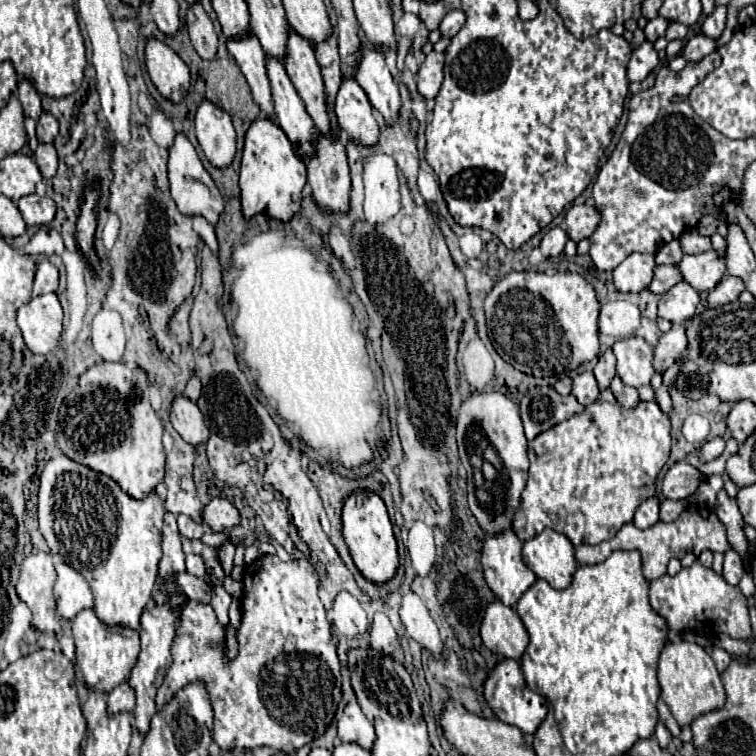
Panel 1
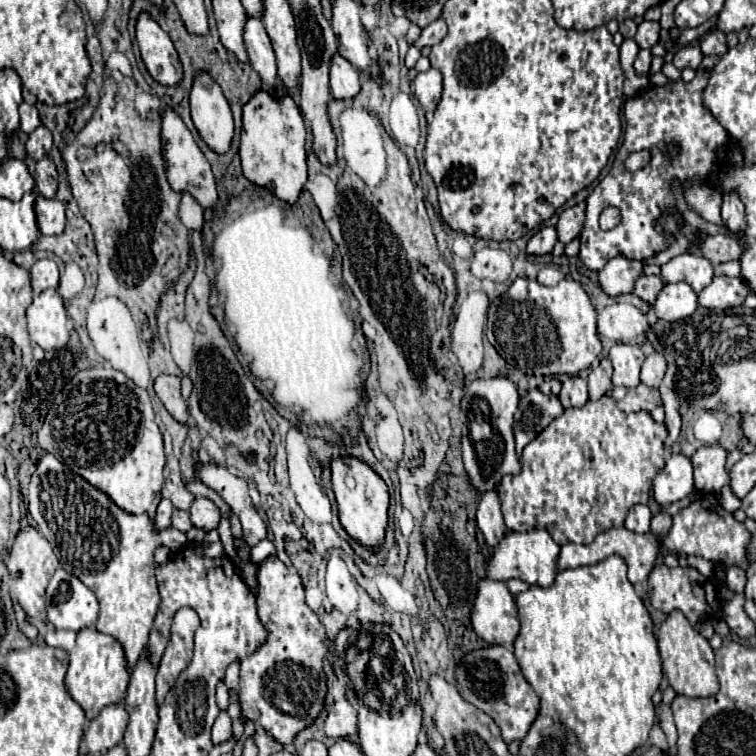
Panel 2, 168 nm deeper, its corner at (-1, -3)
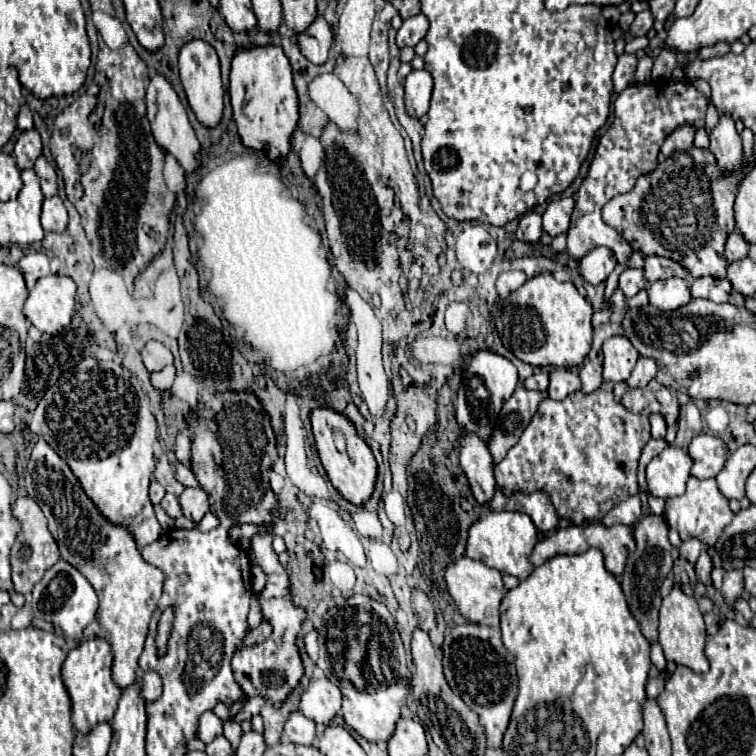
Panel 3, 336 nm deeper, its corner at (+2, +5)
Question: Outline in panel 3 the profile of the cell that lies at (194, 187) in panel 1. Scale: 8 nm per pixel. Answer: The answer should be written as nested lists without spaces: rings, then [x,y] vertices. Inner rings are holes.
[[[153,75],[149,81],[149,87],[147,87],[147,119],[151,123],[151,131],[153,131],[157,145],[165,153],[173,155],[179,161],[179,165],[185,169],[185,173],[195,173],[199,169],[195,155],[201,151],[201,145],[187,119],[185,107],[181,105],[181,101],[179,101],[177,93],[173,91],[173,87],[169,85],[169,81],[163,79],[161,75]]]

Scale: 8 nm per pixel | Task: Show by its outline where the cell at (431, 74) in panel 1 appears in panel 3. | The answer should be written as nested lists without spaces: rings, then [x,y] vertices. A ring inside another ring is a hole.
[[[411,71],[405,79],[405,105],[413,117],[423,117],[429,111],[429,99],[433,91],[433,77],[429,71]]]

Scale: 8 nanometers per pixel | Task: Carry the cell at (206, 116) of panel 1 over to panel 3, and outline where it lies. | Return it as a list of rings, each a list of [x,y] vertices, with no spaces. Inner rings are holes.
[[[199,39],[183,45],[179,53],[179,77],[187,93],[189,107],[197,115],[199,123],[203,123],[205,127],[219,125],[219,121],[223,119],[223,87],[221,87],[221,71],[215,49]]]

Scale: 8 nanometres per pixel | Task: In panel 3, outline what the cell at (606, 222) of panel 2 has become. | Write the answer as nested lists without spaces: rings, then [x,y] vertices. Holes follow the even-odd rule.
[[[693,147],[687,153],[675,153],[665,163],[659,163],[653,173],[639,177],[639,183],[635,189],[631,189],[631,193],[615,195],[603,205],[601,213],[603,221],[617,229],[635,251],[679,261],[691,273],[691,277],[725,277],[727,261],[723,257],[723,241],[727,239],[727,233],[735,231],[733,201],[737,185],[739,181],[723,181],[723,177],[719,177],[719,169],[715,169],[715,157],[711,157],[711,151]]]

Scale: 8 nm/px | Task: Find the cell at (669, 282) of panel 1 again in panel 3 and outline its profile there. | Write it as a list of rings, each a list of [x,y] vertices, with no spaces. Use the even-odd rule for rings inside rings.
[[[625,269],[619,277],[619,287],[625,293],[625,297],[633,297],[641,289],[647,287],[647,279],[643,269]]]

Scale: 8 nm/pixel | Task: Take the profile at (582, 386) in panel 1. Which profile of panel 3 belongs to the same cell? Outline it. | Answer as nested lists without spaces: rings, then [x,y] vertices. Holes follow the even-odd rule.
[[[565,367],[553,369],[551,375],[549,375],[549,381],[551,383],[549,383],[547,393],[549,393],[551,399],[557,399],[557,401],[561,401],[569,393],[575,393],[575,391],[581,389],[579,375],[575,371],[571,371],[571,369],[565,369]]]

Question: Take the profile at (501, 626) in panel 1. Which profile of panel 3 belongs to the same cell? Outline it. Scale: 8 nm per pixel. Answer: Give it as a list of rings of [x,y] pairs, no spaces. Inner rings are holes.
[[[461,557],[459,561],[455,561],[453,565],[447,567],[445,581],[447,581],[447,589],[463,617],[467,617],[471,623],[499,627],[499,603],[505,595],[505,585],[503,585],[503,577],[497,569],[491,569],[491,567],[483,565],[481,561]]]

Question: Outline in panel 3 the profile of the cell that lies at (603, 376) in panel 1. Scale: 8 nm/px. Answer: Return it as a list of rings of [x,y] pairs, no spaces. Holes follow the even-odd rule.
[[[595,347],[595,349],[589,351],[589,355],[585,357],[583,367],[579,371],[583,393],[593,393],[595,389],[601,387],[601,383],[603,383],[601,371],[603,371],[603,353],[601,353],[599,347]]]

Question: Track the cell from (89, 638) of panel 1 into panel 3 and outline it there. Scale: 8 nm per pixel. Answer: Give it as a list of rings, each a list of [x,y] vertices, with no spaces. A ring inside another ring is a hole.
[[[91,637],[91,639],[83,639],[75,649],[71,649],[61,667],[63,683],[73,703],[71,721],[79,733],[87,733],[93,725],[113,719],[117,701],[121,697],[121,689],[115,685],[111,677],[111,665],[113,665],[111,645],[101,637]]]

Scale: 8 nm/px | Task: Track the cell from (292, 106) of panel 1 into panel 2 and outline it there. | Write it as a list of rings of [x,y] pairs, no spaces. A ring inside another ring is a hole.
[[[246,17],[244,25],[244,45],[250,57],[252,67],[260,73],[264,89],[276,89],[278,95],[284,95],[286,89],[276,75],[276,57],[270,43],[270,37],[258,17]]]

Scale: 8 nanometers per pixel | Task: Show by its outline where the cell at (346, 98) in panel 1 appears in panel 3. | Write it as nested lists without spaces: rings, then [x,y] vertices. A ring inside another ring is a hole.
[[[319,15],[315,19],[315,23],[311,25],[311,29],[307,29],[307,33],[297,37],[299,49],[301,53],[315,65],[323,65],[329,57],[329,49],[333,45],[333,31],[329,27],[329,23]]]

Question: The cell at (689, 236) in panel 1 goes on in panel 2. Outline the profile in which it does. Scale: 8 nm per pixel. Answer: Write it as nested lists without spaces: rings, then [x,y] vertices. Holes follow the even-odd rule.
[[[718,233],[718,235],[712,235],[704,241],[704,245],[700,247],[700,253],[710,259],[712,263],[726,263],[726,261],[734,261],[734,259],[740,259],[742,255],[742,247],[738,245],[738,241],[730,235],[724,235],[724,233]]]

